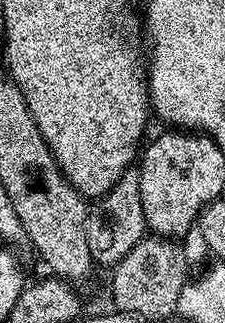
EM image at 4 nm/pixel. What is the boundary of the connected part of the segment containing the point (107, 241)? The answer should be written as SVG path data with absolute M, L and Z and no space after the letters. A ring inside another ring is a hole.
M130 168L123 172L118 182L101 198L92 203L85 219L87 247L90 248L92 261L99 267L112 268L135 248L140 238L146 237L145 217L139 196L137 170Z

